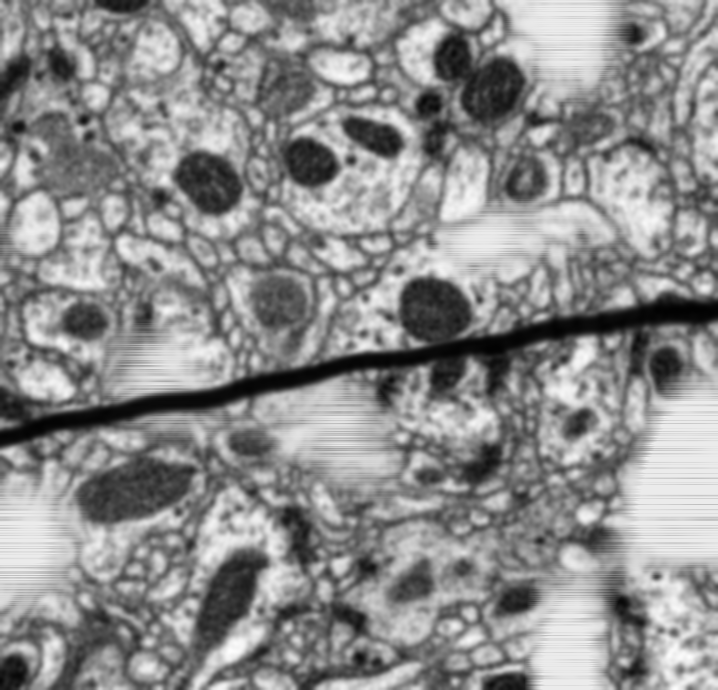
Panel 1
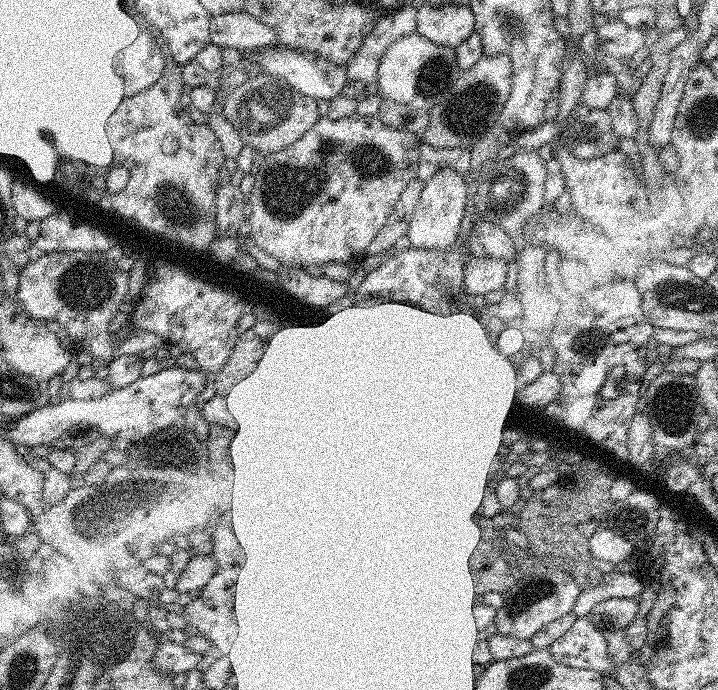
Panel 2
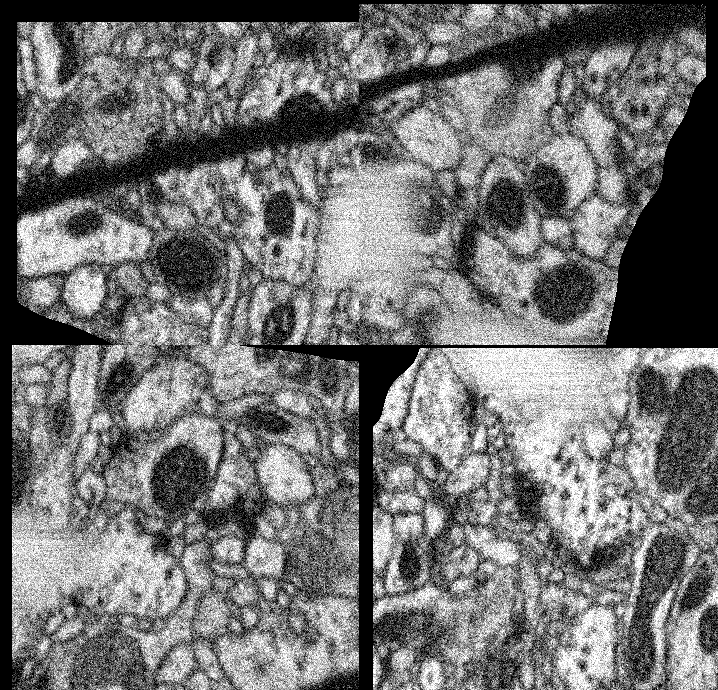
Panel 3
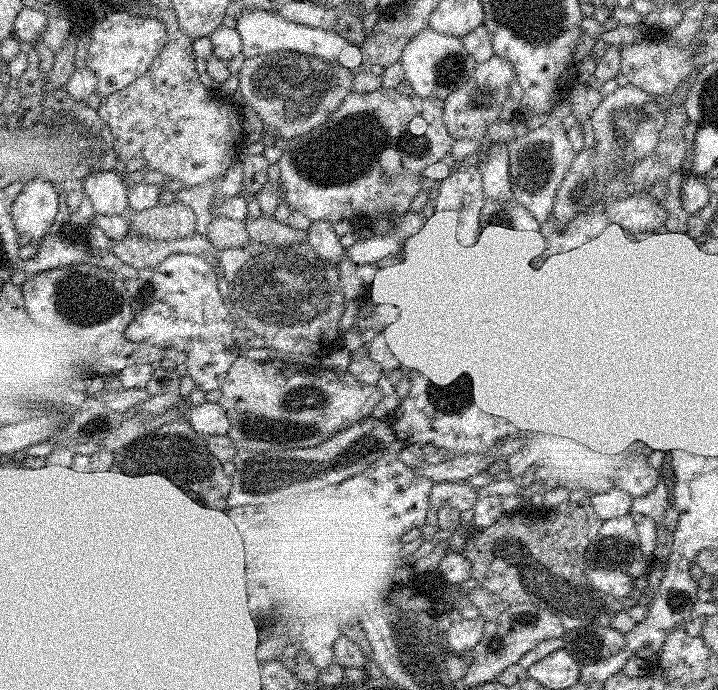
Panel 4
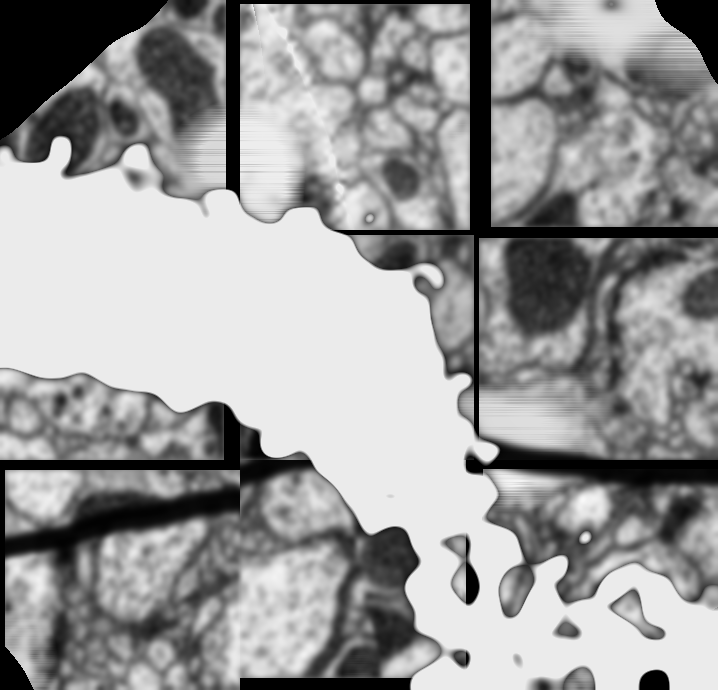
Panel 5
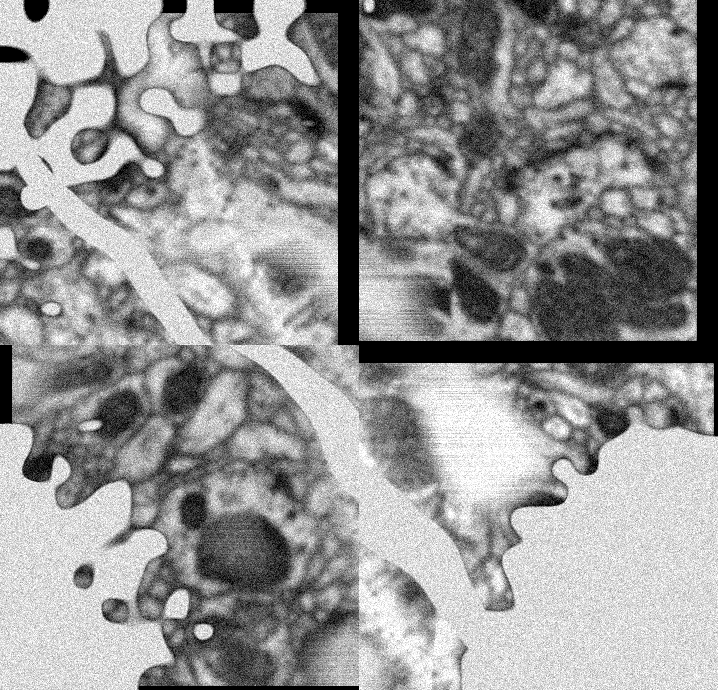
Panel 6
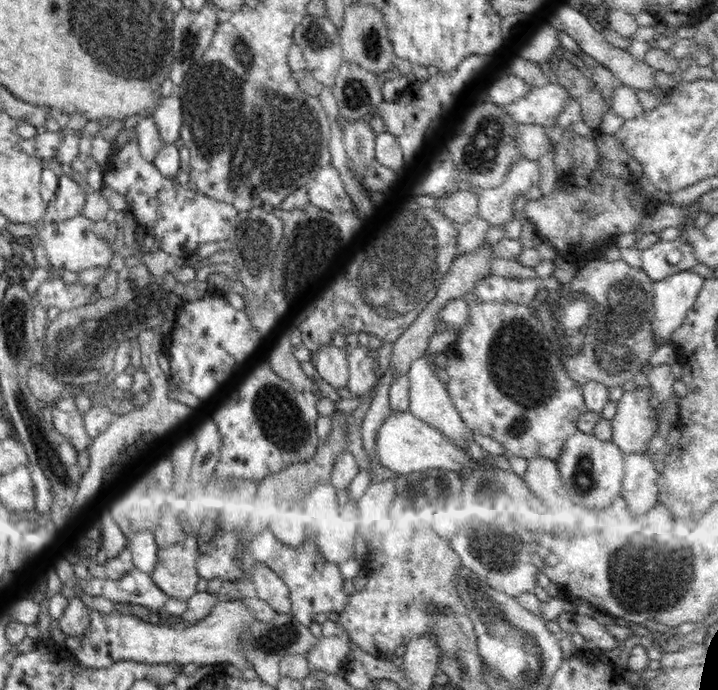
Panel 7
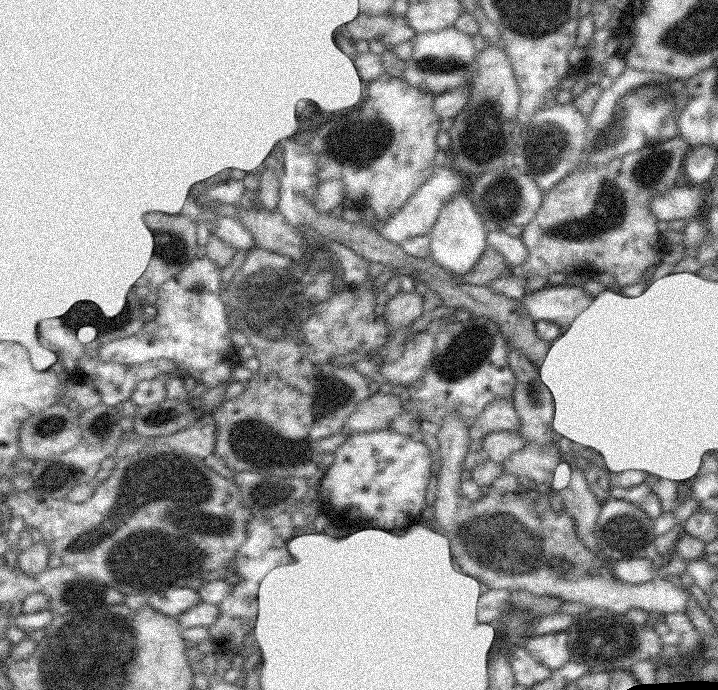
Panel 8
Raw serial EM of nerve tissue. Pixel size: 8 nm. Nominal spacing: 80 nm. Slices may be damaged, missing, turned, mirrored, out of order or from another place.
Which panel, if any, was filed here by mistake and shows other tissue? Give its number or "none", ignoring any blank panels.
5

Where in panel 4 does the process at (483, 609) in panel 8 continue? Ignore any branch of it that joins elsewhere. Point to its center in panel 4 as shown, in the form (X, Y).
(462, 636)

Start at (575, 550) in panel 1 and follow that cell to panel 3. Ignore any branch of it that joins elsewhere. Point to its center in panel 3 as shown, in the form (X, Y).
(70, 155)

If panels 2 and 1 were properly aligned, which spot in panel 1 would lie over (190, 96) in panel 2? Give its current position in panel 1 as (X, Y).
(212, 83)

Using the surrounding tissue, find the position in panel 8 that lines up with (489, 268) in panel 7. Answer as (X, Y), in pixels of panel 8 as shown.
(273, 217)

